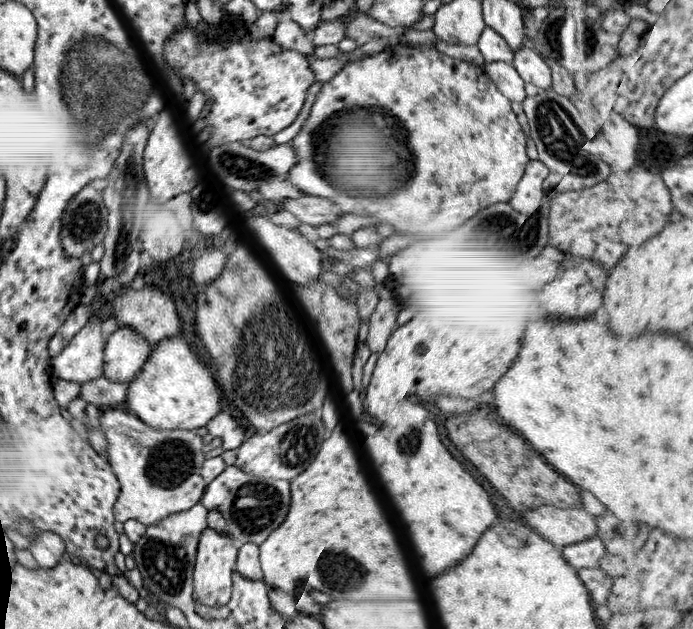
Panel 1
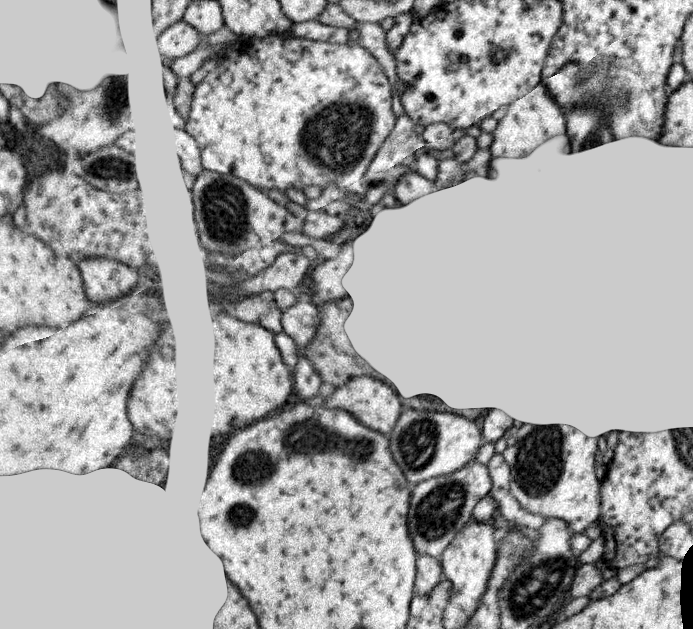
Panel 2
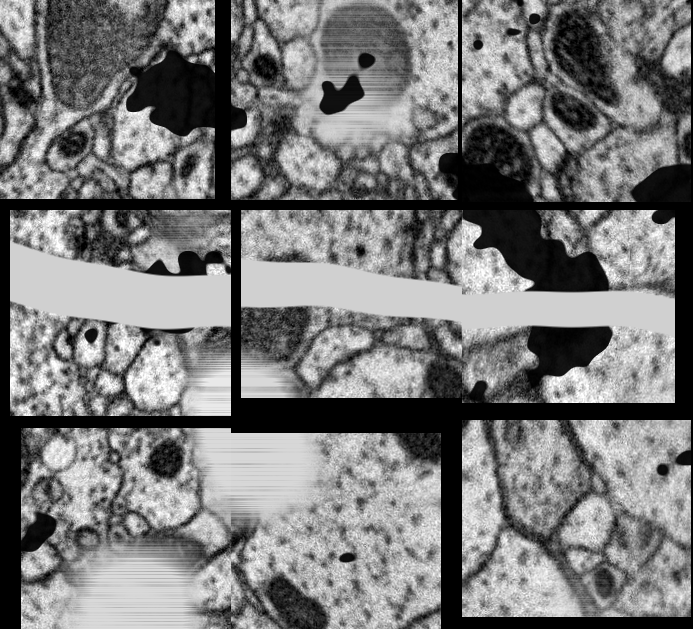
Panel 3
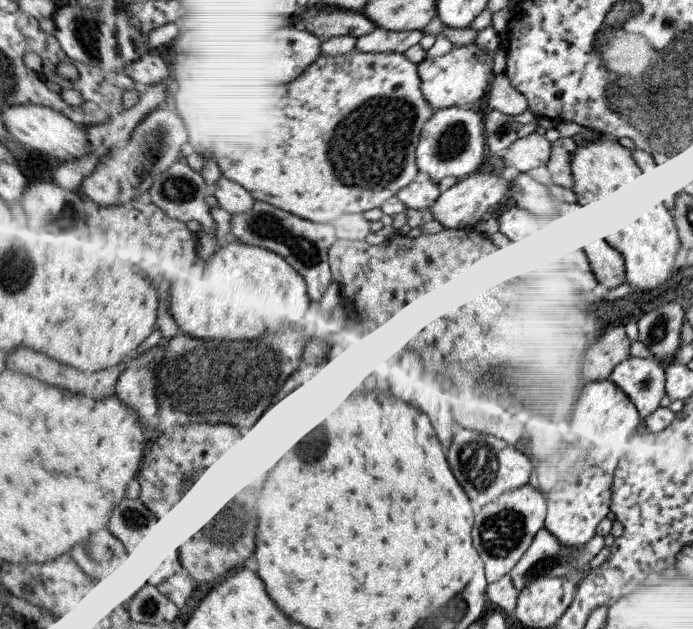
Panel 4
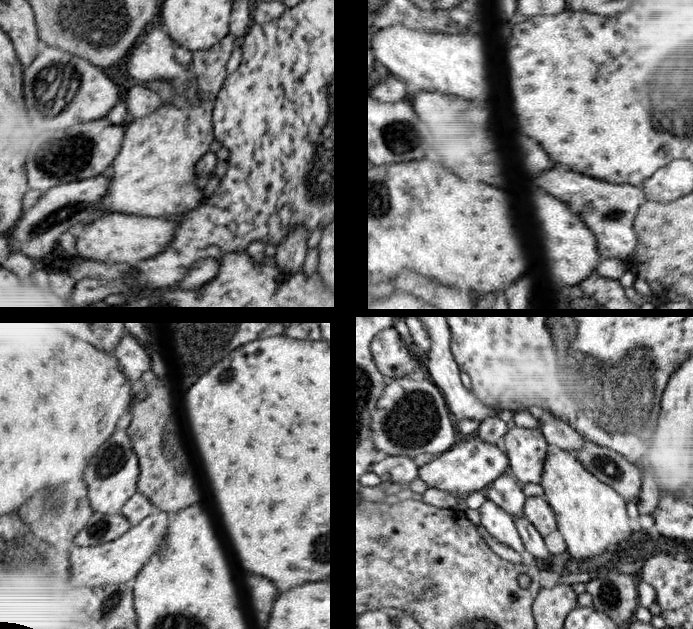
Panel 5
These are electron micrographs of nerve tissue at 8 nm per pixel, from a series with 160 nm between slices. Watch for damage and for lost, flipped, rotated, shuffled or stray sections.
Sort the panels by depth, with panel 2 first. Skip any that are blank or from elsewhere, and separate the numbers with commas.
2, 1, 3, 4, 5

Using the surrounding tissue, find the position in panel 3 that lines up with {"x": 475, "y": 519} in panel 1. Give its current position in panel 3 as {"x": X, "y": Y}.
{"x": 499, "y": 521}

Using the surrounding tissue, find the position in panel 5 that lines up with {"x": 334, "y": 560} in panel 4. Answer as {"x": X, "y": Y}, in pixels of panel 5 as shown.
{"x": 228, "y": 485}

